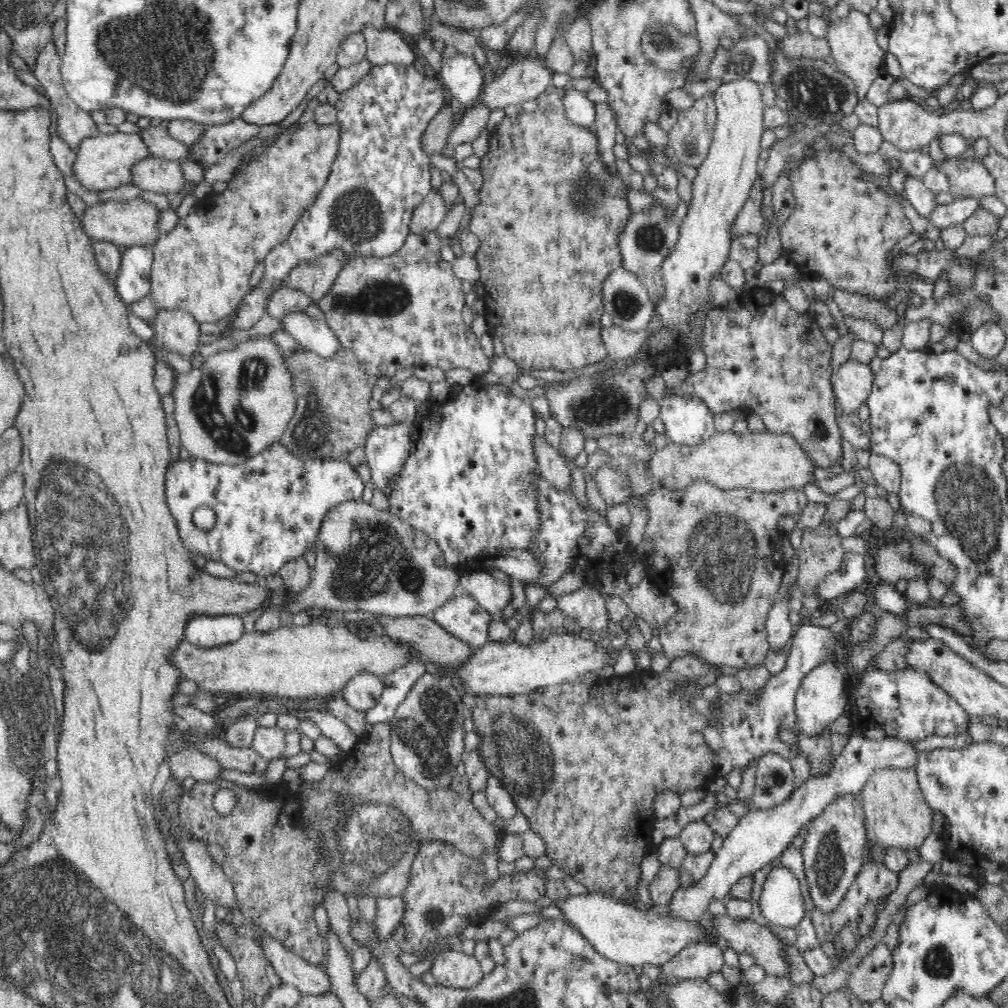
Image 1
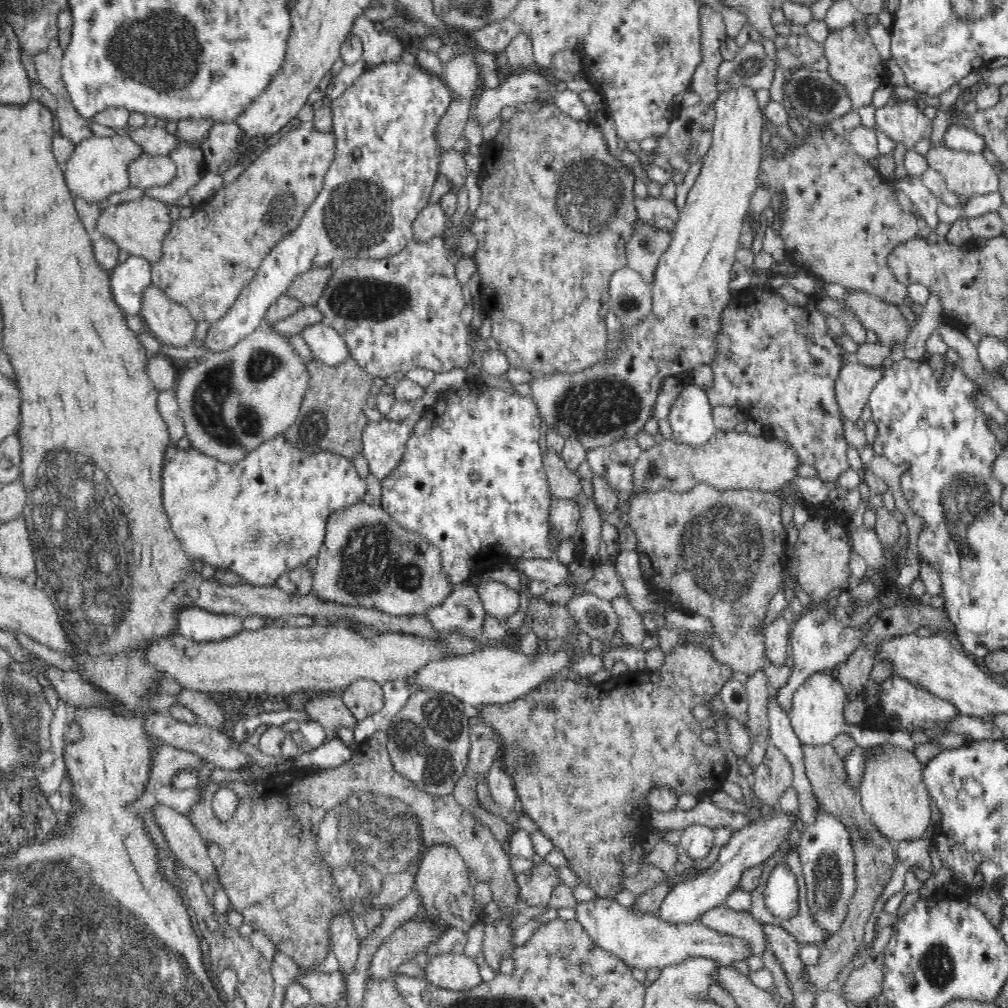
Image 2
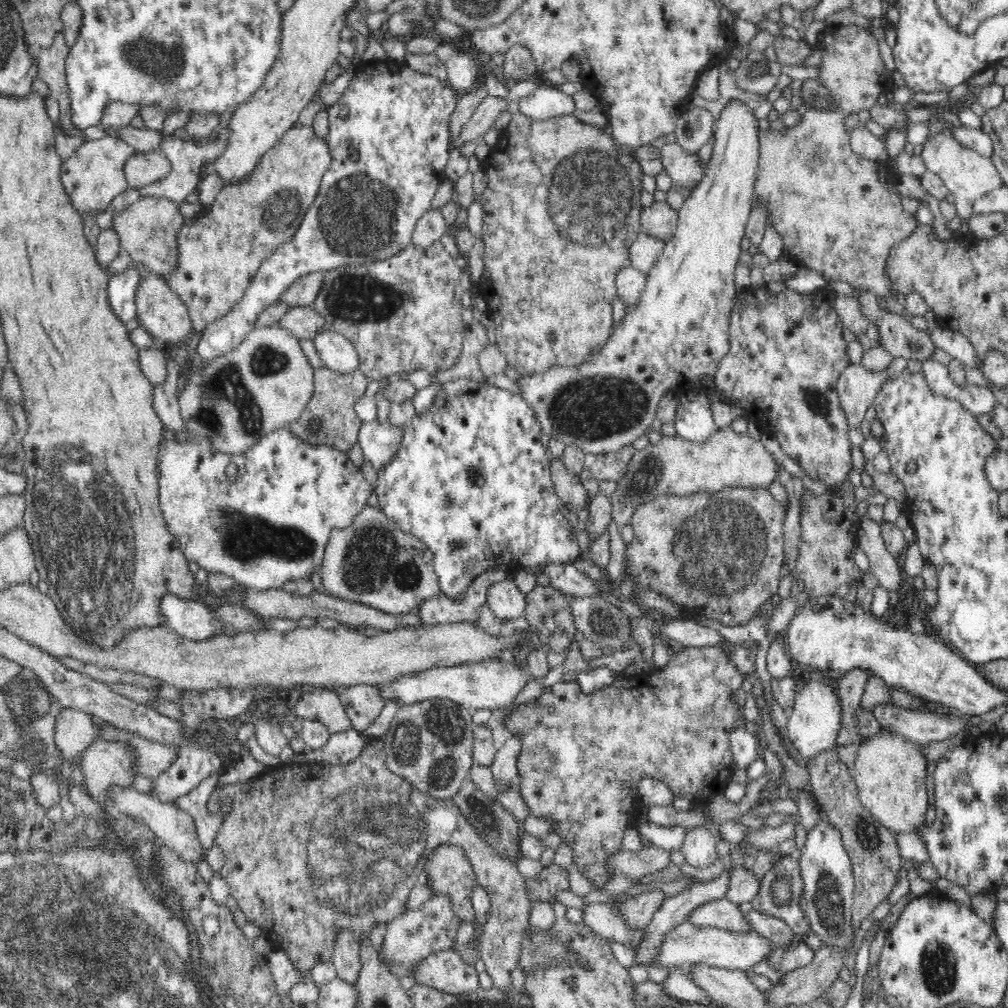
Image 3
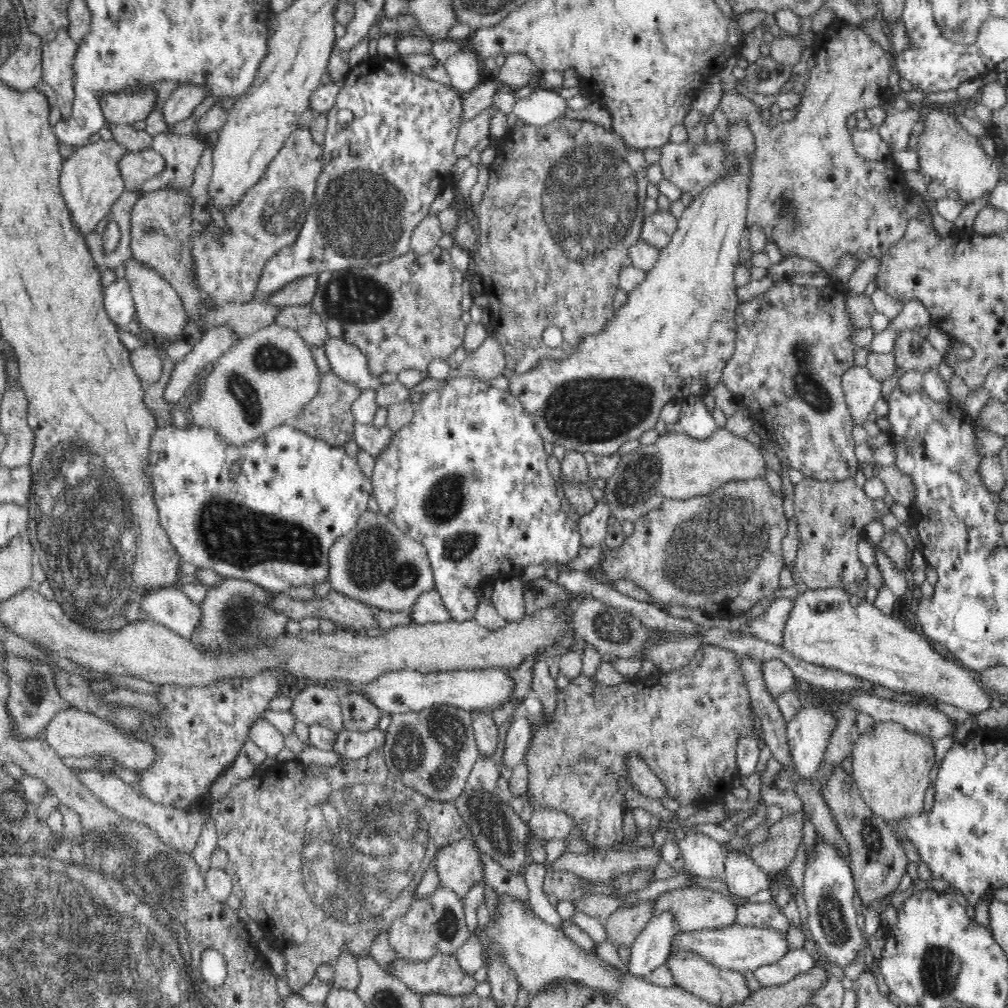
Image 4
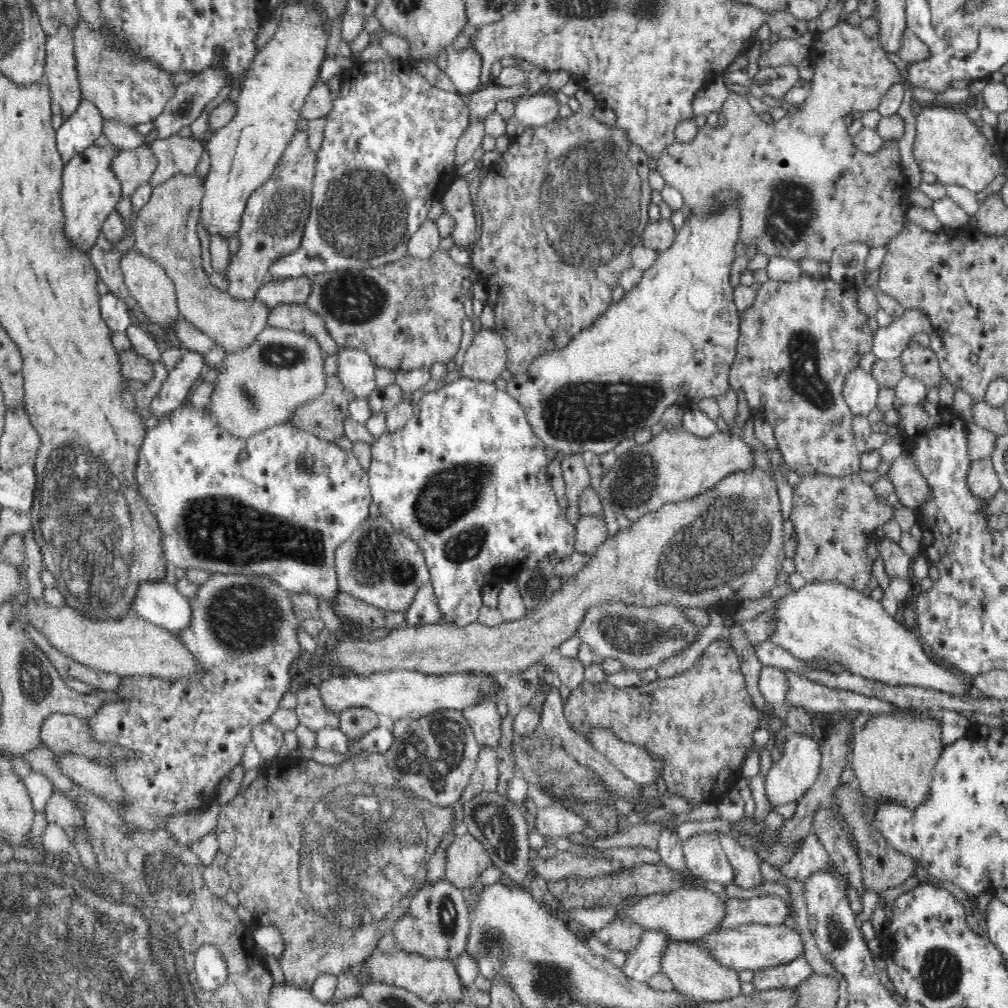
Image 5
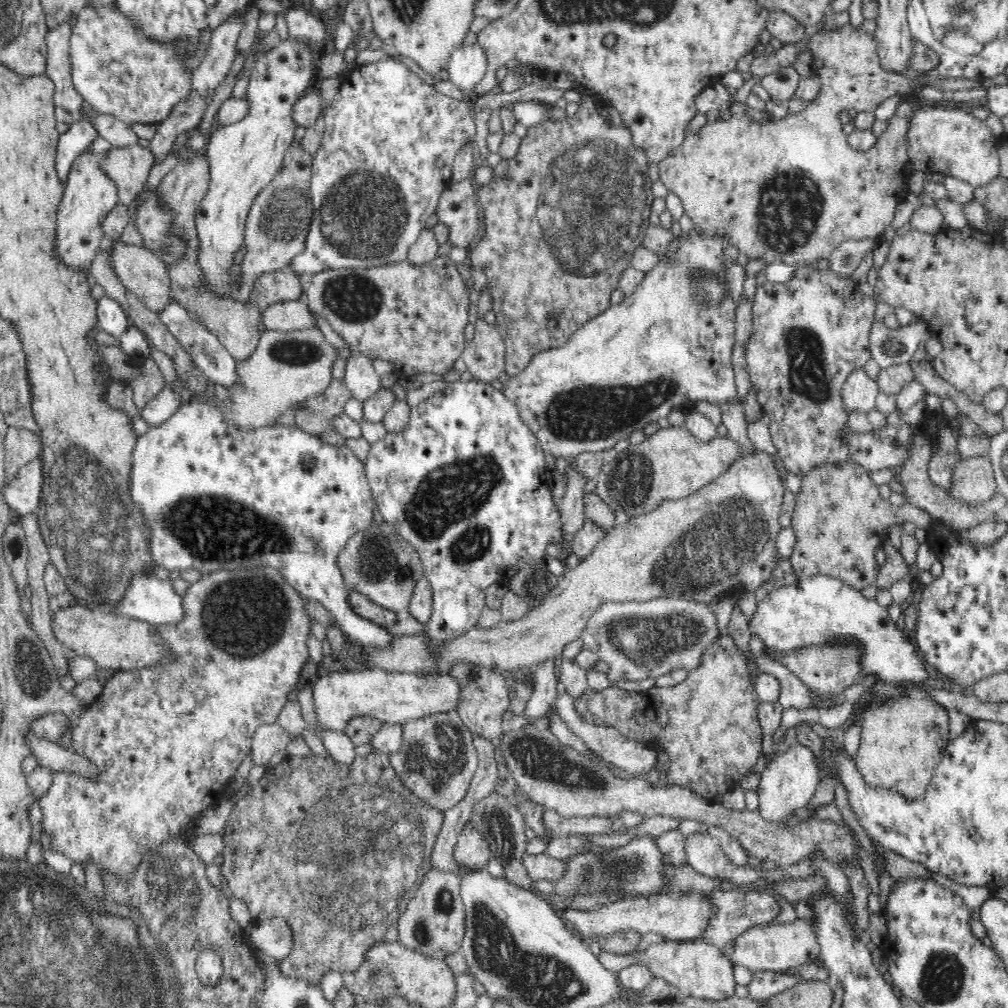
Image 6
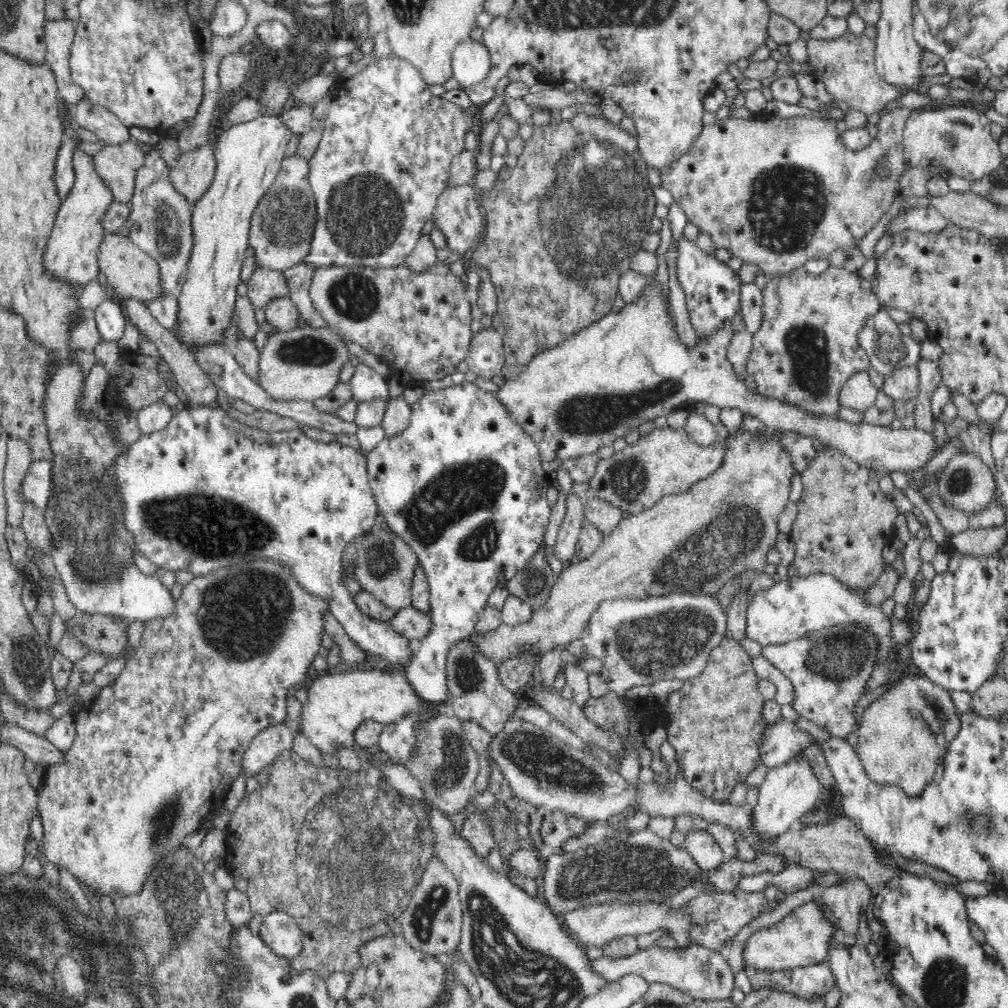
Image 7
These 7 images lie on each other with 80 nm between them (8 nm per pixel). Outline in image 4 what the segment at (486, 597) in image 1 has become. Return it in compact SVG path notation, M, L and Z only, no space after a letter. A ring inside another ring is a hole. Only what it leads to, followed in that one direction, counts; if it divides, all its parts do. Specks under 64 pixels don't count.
M502 577L494 584L492 605L505 622L514 622L526 617L523 599L524 583L520 577Z

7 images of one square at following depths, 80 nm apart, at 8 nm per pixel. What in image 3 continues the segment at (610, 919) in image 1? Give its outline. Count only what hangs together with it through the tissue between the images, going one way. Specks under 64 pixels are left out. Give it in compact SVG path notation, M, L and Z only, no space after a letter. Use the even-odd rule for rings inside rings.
M592 903L592 906L586 906L584 920L596 934L606 940L628 942L634 948L642 938L642 932L630 932L626 928L625 919L618 916L618 910L612 910L608 904ZM684 921L676 930L667 932L659 945L659 956L651 963L664 966L682 968L688 964L702 963L713 967L746 972L755 964L766 961L777 949L765 936L754 930L748 932L734 932L724 929L697 927Z

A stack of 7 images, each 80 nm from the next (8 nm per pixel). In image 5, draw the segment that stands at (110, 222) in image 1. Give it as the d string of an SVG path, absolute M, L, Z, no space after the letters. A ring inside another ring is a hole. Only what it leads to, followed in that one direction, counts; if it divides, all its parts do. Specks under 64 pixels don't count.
M194 170L190 174L176 172L152 189L149 202L138 212L135 223L135 246L139 254L159 262L175 287L180 314L200 331L212 338L226 353L239 352L254 344L259 332L268 325L269 309L256 299L234 300L226 292L212 286L202 269L202 253L198 237L198 214L205 195L204 176Z

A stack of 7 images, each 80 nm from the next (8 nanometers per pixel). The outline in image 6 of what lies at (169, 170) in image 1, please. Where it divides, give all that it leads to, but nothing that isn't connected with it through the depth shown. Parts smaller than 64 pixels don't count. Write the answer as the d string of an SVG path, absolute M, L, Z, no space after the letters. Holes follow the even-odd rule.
M138 144L113 147L104 152L101 161L102 171L114 181L119 202L129 205L136 201L138 192L147 182L148 172L154 164L154 157L148 147Z

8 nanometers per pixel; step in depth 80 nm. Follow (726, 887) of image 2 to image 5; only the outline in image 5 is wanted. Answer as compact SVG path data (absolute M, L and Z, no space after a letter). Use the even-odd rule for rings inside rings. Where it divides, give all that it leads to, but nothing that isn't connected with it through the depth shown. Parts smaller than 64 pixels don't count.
M662 931L644 932L640 942L633 949L633 954L628 955L620 967L622 973L632 980L646 983L660 971L660 958L669 941L668 935L664 935Z

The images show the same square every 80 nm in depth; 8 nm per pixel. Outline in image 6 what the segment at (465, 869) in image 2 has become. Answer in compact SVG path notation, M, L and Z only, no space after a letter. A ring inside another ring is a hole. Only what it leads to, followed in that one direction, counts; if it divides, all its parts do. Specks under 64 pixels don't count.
M470 822L458 836L453 856L459 868L485 868L492 857L490 845Z

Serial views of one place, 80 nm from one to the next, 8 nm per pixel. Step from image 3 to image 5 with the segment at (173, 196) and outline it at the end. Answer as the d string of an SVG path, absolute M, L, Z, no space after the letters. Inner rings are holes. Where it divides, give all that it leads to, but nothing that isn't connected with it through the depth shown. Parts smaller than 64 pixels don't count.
M179 134L167 139L156 139L150 145L157 156L157 167L151 176L151 184L155 187L174 176L176 172L190 174L194 172L206 145L193 137L182 137Z

